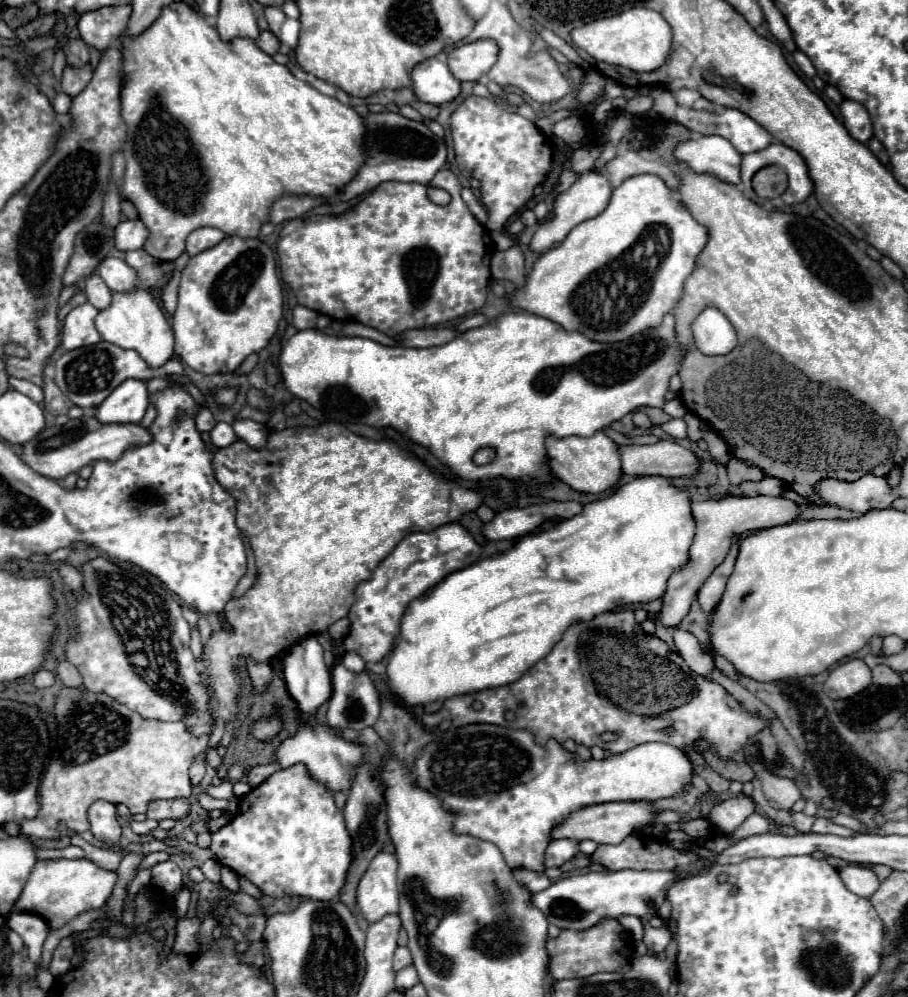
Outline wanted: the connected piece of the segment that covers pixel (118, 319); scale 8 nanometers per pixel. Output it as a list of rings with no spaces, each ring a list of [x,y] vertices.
[[[137,288],[135,292],[125,292],[125,294],[113,292],[111,306],[99,312],[99,316],[95,318],[95,324],[97,324],[97,332],[105,342],[111,342],[125,350],[135,350],[147,362],[149,368],[161,368],[167,360],[173,358],[173,344],[175,344],[173,330],[161,306],[143,288]]]

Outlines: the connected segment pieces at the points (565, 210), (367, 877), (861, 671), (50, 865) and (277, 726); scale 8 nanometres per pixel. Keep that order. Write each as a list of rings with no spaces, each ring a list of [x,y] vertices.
[[[587,170],[587,172],[577,174],[577,180],[565,192],[557,194],[557,198],[553,200],[553,208],[549,212],[549,220],[543,220],[537,226],[537,230],[535,230],[533,238],[531,238],[529,250],[535,252],[535,254],[545,254],[557,242],[563,242],[563,238],[569,234],[571,228],[575,228],[583,220],[591,220],[591,218],[599,216],[607,208],[607,202],[611,200],[611,194],[613,194],[613,188],[611,188],[609,180],[601,172]]]
[[[381,850],[371,860],[357,886],[357,910],[367,924],[373,924],[387,914],[399,912],[395,854]]]
[[[847,660],[829,672],[825,680],[827,696],[833,700],[851,698],[871,684],[871,670],[863,660]]]
[[[87,858],[37,860],[13,910],[15,912],[33,912],[33,914],[45,918],[49,928],[57,930],[57,928],[63,928],[65,924],[69,924],[79,914],[101,908],[107,902],[107,898],[111,896],[115,882],[117,882],[115,870],[105,870]]]
[[[275,714],[273,718],[261,720],[261,722],[255,724],[255,726],[253,726],[253,736],[255,736],[257,740],[269,740],[269,738],[273,738],[279,730],[281,730],[281,720],[279,720],[279,716]]]

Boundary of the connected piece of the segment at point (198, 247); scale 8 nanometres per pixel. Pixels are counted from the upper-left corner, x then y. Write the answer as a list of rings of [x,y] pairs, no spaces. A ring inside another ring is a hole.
[[[199,228],[199,230],[191,232],[189,238],[187,238],[187,254],[195,256],[195,254],[215,246],[223,238],[225,238],[225,234],[221,230],[217,230],[217,228]]]

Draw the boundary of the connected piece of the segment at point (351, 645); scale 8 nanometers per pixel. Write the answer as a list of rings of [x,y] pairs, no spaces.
[[[451,522],[451,524],[445,524],[445,526],[439,526],[439,528],[435,528],[435,530],[431,530],[431,532],[415,532],[415,534],[409,534],[409,536],[405,536],[397,546],[395,546],[395,550],[387,556],[387,558],[383,558],[381,560],[381,564],[373,570],[373,576],[367,580],[367,582],[361,582],[359,586],[355,589],[355,602],[352,605],[350,612],[348,614],[349,622],[351,622],[351,626],[349,626],[349,634],[345,636],[345,650],[347,652],[355,652],[355,654],[359,654],[365,662],[381,662],[389,652],[391,652],[391,648],[393,648],[393,638],[397,636],[397,632],[399,632],[399,622],[401,622],[401,616],[403,616],[403,610],[407,608],[407,604],[409,602],[413,602],[415,598],[421,598],[427,590],[431,590],[431,586],[437,586],[443,578],[447,578],[447,574],[451,574],[451,570],[463,570],[463,566],[471,566],[471,564],[475,564],[477,562],[477,558],[479,558],[479,554],[481,554],[481,546],[473,540],[473,536],[461,526],[461,524],[457,524],[457,522]]]

